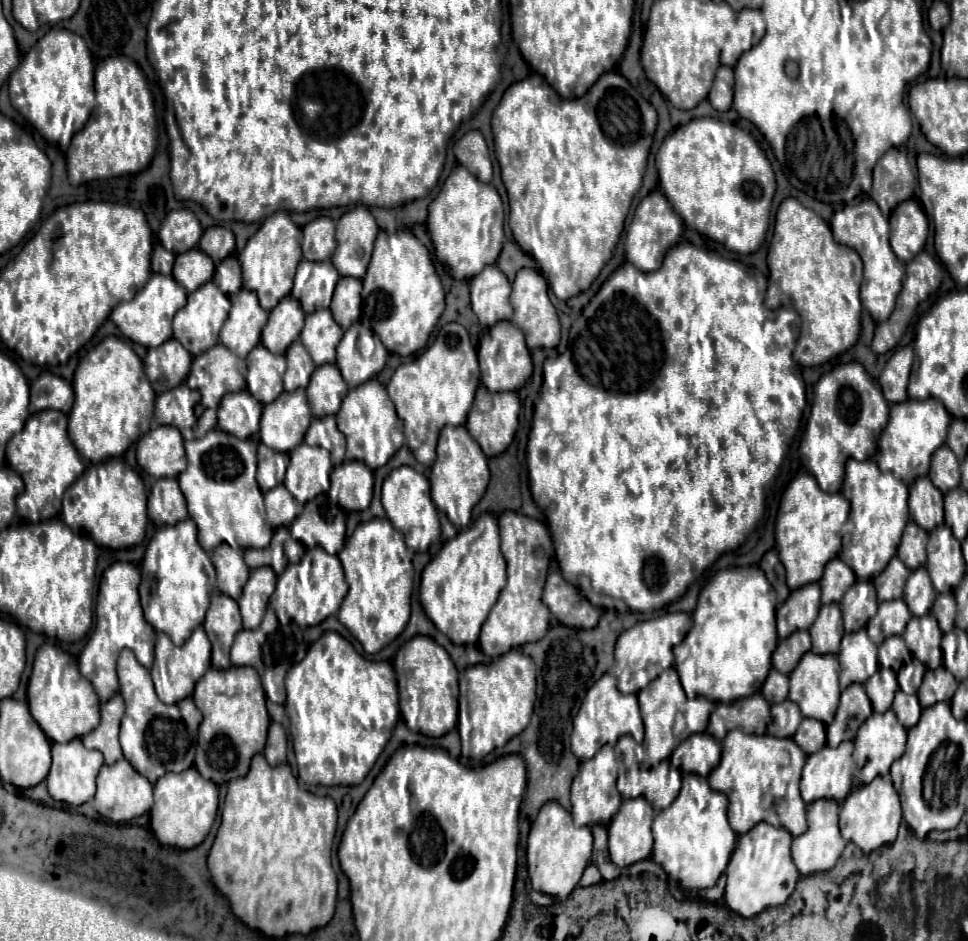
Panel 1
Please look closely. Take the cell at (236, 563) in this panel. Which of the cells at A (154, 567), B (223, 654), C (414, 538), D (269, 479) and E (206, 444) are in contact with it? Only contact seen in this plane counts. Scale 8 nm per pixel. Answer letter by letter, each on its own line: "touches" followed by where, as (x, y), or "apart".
A: touches (214, 569)
B: touches (225, 594)
C: apart
D: apart
E: touches (229, 546)

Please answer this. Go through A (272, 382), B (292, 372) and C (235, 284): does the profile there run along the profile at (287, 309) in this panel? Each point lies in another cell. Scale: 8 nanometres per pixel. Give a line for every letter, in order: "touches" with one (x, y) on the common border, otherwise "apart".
A: touches (270, 350)
B: touches (290, 344)
C: apart

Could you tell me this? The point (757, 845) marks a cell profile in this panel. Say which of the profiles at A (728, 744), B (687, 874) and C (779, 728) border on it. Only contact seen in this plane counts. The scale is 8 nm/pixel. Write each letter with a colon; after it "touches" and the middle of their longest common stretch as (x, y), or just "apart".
A: touches (768, 823)
B: touches (731, 854)
C: apart

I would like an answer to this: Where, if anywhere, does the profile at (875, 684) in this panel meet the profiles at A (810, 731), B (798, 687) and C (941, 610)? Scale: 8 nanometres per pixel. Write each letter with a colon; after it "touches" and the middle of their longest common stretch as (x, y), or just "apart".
A: apart
B: apart
C: apart

